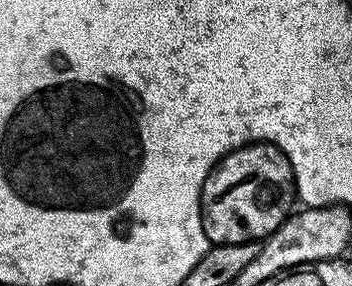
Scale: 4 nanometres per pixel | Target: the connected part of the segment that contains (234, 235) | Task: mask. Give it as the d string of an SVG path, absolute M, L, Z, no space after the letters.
M247 143L225 155L206 177L200 194L202 229L212 245L263 241L284 224L295 195L296 181L286 153L273 143Z

